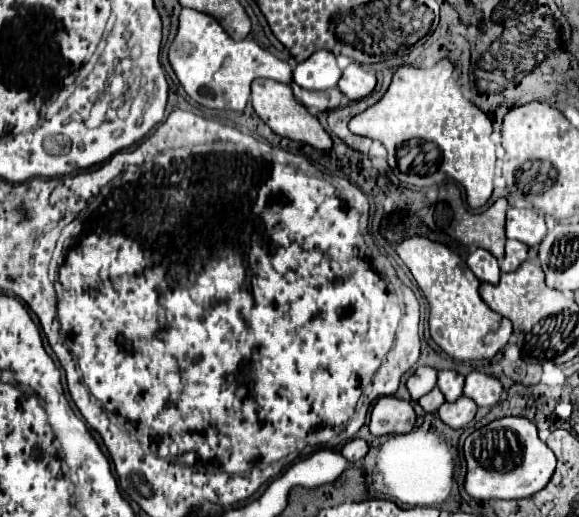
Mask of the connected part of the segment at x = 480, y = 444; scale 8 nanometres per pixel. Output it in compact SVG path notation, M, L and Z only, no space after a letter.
M524 417L496 419L466 437L466 479L464 489L474 499L524 499L544 489L554 473L556 457L538 439L536 427Z

